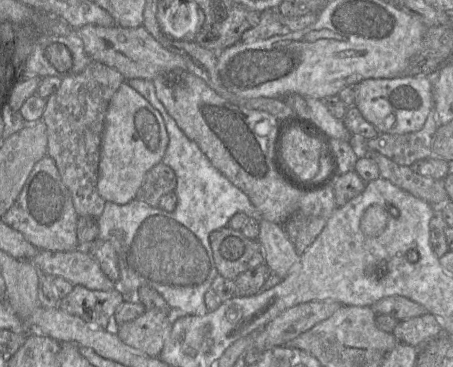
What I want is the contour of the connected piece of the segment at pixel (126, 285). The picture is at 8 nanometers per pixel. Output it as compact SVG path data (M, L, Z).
M130 79L127 82L160 112L164 120L169 143L162 162L176 175L174 192L178 202L174 211L167 212L137 198L125 205L105 201L103 212L98 217L98 238L111 242L116 250L120 269L118 287L125 301L139 303L138 290L148 286L164 298L174 318L203 316L209 312L204 301L205 293L219 275L210 234L226 227L236 213L245 213L251 218L259 217L258 211L248 196L221 174L199 146L182 132L157 98L152 80Z

